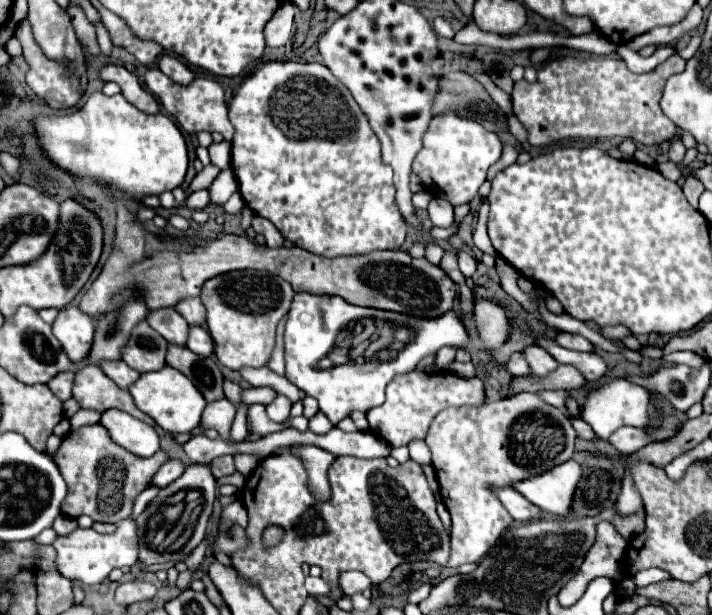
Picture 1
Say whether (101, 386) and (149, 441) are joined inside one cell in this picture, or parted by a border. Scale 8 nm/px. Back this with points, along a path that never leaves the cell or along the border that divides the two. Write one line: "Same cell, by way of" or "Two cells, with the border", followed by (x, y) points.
Two cells, with the border (102, 413), (110, 409), (117, 409), (156, 427)

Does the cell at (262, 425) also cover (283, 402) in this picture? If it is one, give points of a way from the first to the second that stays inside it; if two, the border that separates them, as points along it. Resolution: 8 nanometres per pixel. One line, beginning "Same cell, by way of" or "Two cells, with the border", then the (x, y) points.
Two cells, with the border (266, 407), (267, 416), (271, 420), (273, 420), (273, 422), (284, 422)

